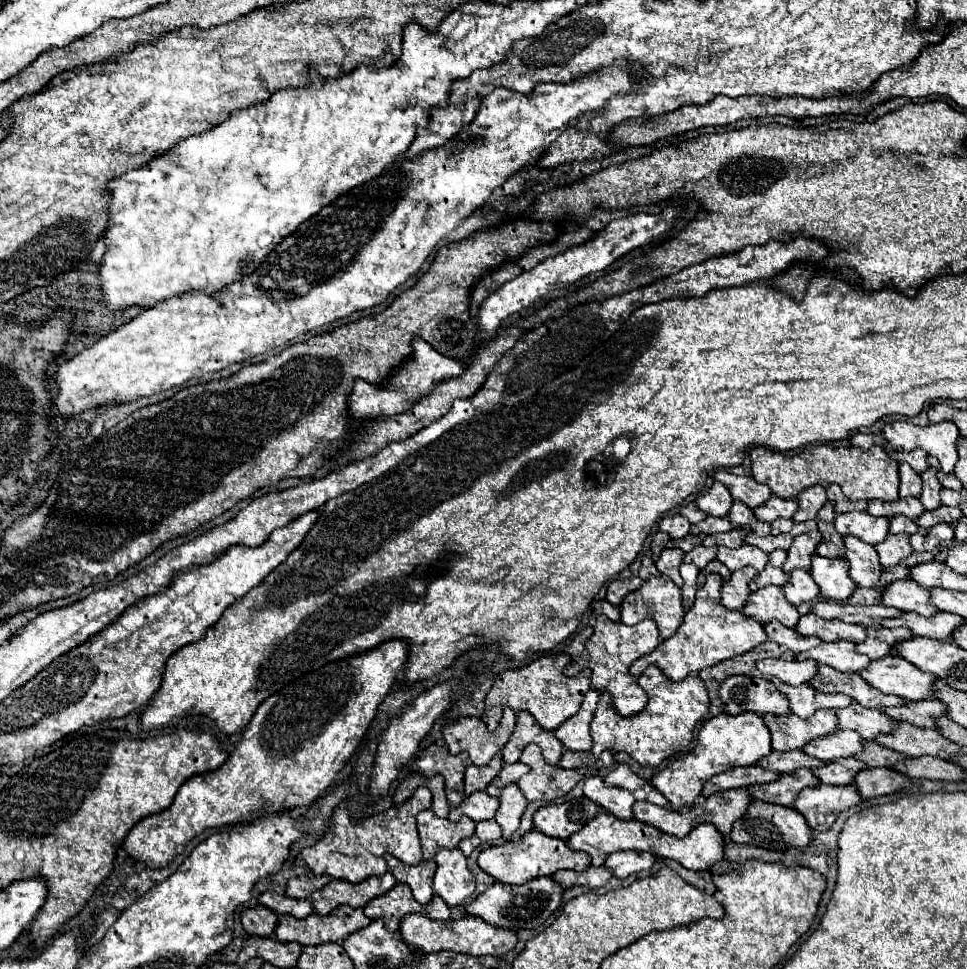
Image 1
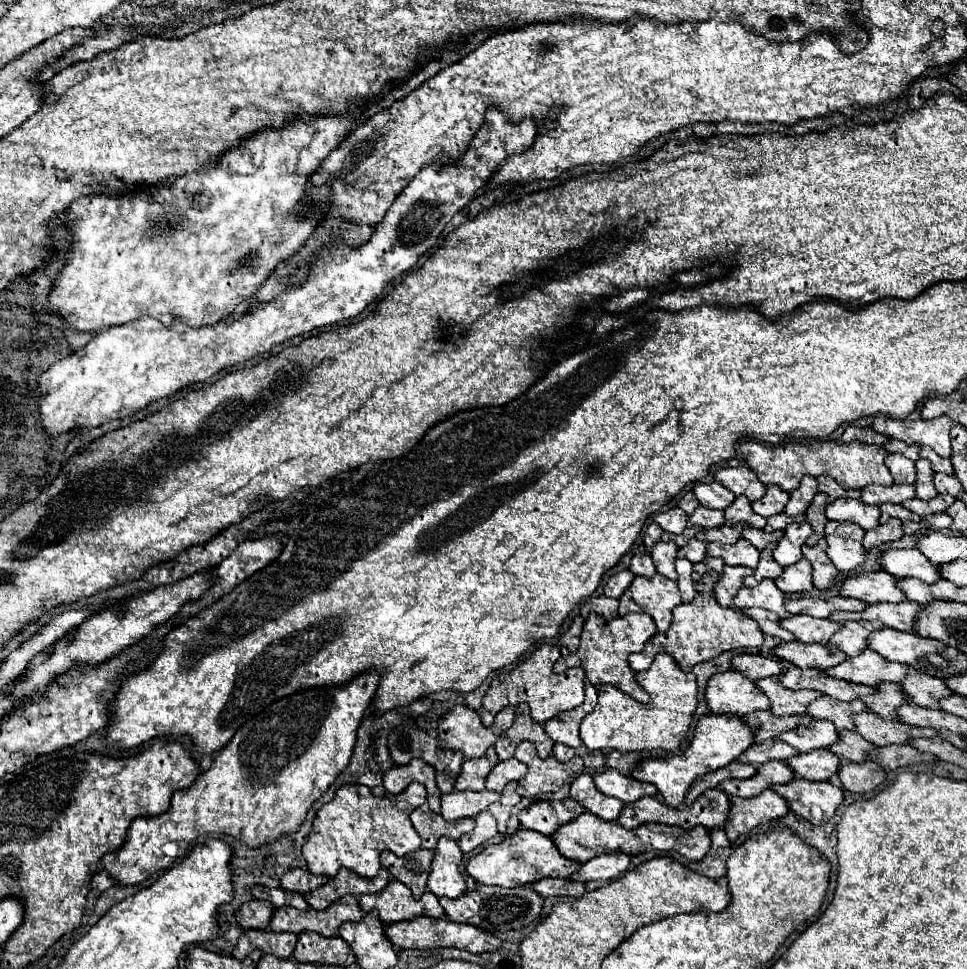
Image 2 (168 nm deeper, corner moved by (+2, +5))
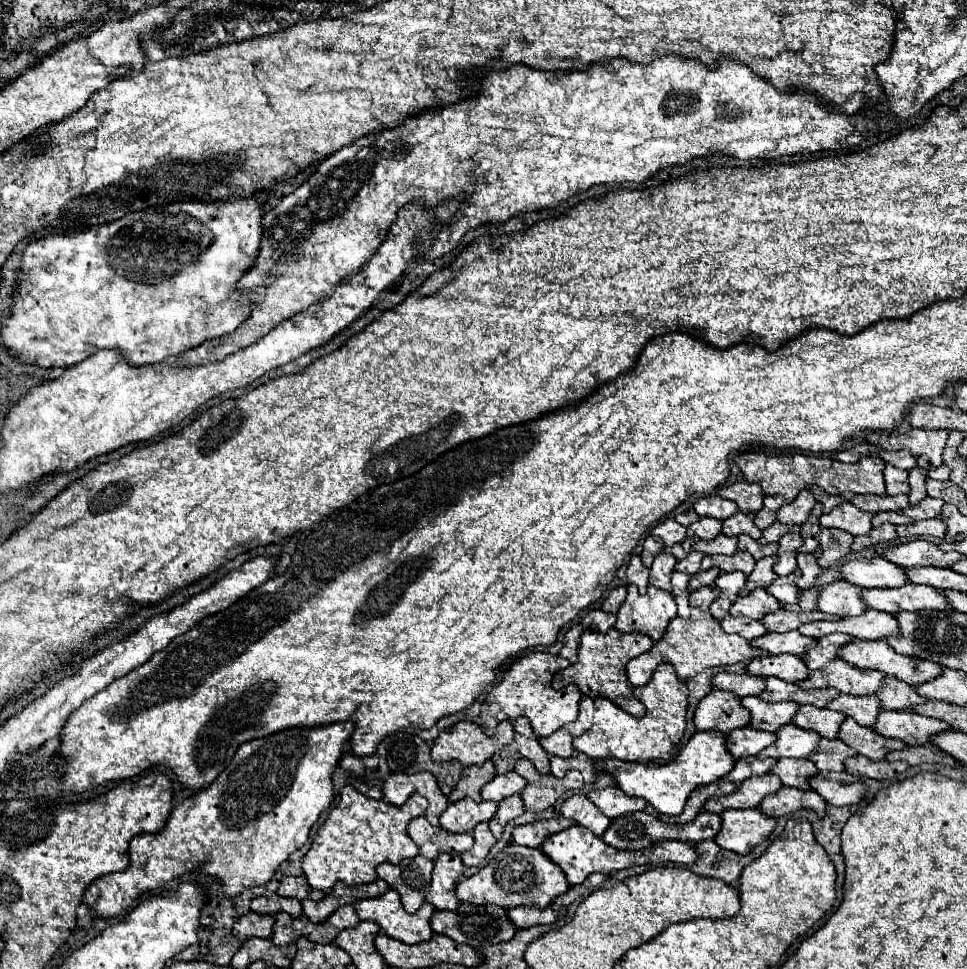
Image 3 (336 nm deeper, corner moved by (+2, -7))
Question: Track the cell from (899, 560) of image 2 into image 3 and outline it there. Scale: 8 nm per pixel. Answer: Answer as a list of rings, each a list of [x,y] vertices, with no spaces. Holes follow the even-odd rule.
[[[883,557],[847,561],[841,565],[841,577],[857,587],[899,587],[907,583],[905,571]]]

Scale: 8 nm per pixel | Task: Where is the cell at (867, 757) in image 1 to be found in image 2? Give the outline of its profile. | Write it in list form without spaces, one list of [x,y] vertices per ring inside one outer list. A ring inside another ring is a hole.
[[[839,731],[839,741],[831,747],[833,753],[837,753],[841,759],[853,761],[853,763],[863,763],[867,761],[867,755],[875,747],[873,743],[865,741],[857,731]]]

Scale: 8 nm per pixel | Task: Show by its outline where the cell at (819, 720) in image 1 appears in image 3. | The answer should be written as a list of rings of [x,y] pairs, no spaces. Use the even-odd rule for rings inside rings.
[[[743,727],[727,735],[727,749],[735,759],[753,757],[765,747],[773,745],[775,739],[777,739],[775,733],[765,733],[765,731],[757,731],[751,727]]]

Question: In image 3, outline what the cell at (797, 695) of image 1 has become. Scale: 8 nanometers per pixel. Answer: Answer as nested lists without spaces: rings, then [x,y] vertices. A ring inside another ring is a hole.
[[[743,697],[741,705],[751,713],[749,727],[759,729],[759,731],[769,731],[769,733],[775,733],[781,725],[791,723],[793,715],[799,709],[799,705],[791,701],[765,703],[759,697]]]

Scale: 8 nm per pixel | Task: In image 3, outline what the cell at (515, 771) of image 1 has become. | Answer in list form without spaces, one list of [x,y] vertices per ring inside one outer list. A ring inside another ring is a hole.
[[[515,771],[505,773],[505,775],[495,775],[493,781],[489,781],[489,783],[481,789],[481,797],[483,797],[485,801],[499,803],[499,801],[503,801],[503,799],[509,797],[509,795],[521,793],[525,785],[527,785],[527,781],[525,781],[521,775],[517,775]]]

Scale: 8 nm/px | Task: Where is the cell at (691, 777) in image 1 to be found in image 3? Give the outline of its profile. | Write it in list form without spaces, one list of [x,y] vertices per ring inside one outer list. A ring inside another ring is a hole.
[[[717,731],[695,733],[687,745],[683,745],[673,763],[655,765],[655,763],[623,763],[621,759],[603,759],[599,761],[601,771],[609,773],[621,791],[631,797],[641,797],[651,803],[663,815],[679,815],[685,807],[689,793],[701,785],[709,785],[721,777],[725,777],[735,765],[735,759],[725,747],[725,735]]]

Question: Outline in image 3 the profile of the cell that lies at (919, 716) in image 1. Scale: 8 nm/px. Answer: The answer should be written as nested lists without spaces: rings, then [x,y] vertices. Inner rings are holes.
[[[839,695],[829,703],[829,709],[839,711],[843,715],[853,717],[863,727],[873,727],[881,707],[875,695],[865,697],[853,697],[853,695]]]

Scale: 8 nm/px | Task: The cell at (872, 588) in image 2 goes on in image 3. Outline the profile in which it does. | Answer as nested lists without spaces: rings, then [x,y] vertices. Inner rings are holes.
[[[835,581],[819,589],[817,609],[837,617],[849,617],[861,615],[867,607],[861,601],[861,587],[851,585],[847,581]]]

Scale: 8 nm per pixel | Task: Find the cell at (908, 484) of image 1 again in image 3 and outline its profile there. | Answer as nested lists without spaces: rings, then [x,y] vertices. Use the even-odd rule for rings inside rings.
[[[893,465],[885,467],[885,483],[887,483],[887,495],[899,495],[899,493],[909,493],[909,483],[907,483],[907,471],[901,471]]]

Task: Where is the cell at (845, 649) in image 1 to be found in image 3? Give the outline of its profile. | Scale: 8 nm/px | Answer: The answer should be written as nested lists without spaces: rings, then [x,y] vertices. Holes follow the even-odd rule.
[[[767,655],[763,659],[751,659],[747,663],[747,673],[759,675],[759,677],[779,677],[783,681],[795,683],[801,679],[807,679],[809,669],[801,661],[801,657],[795,655]]]

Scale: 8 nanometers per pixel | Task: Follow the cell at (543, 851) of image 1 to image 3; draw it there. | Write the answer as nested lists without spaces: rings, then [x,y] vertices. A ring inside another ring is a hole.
[[[509,843],[477,875],[459,881],[455,885],[455,895],[465,903],[501,905],[505,909],[511,909],[519,905],[537,905],[537,907],[551,905],[567,889],[569,889],[569,883],[563,871],[539,849]]]

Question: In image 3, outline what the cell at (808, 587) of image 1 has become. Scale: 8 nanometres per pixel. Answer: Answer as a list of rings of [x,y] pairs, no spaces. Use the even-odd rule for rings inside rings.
[[[793,571],[791,575],[785,575],[785,577],[777,577],[769,587],[767,587],[767,593],[771,593],[779,603],[783,605],[793,605],[799,601],[799,589],[795,585],[795,579],[801,575],[801,571]]]

